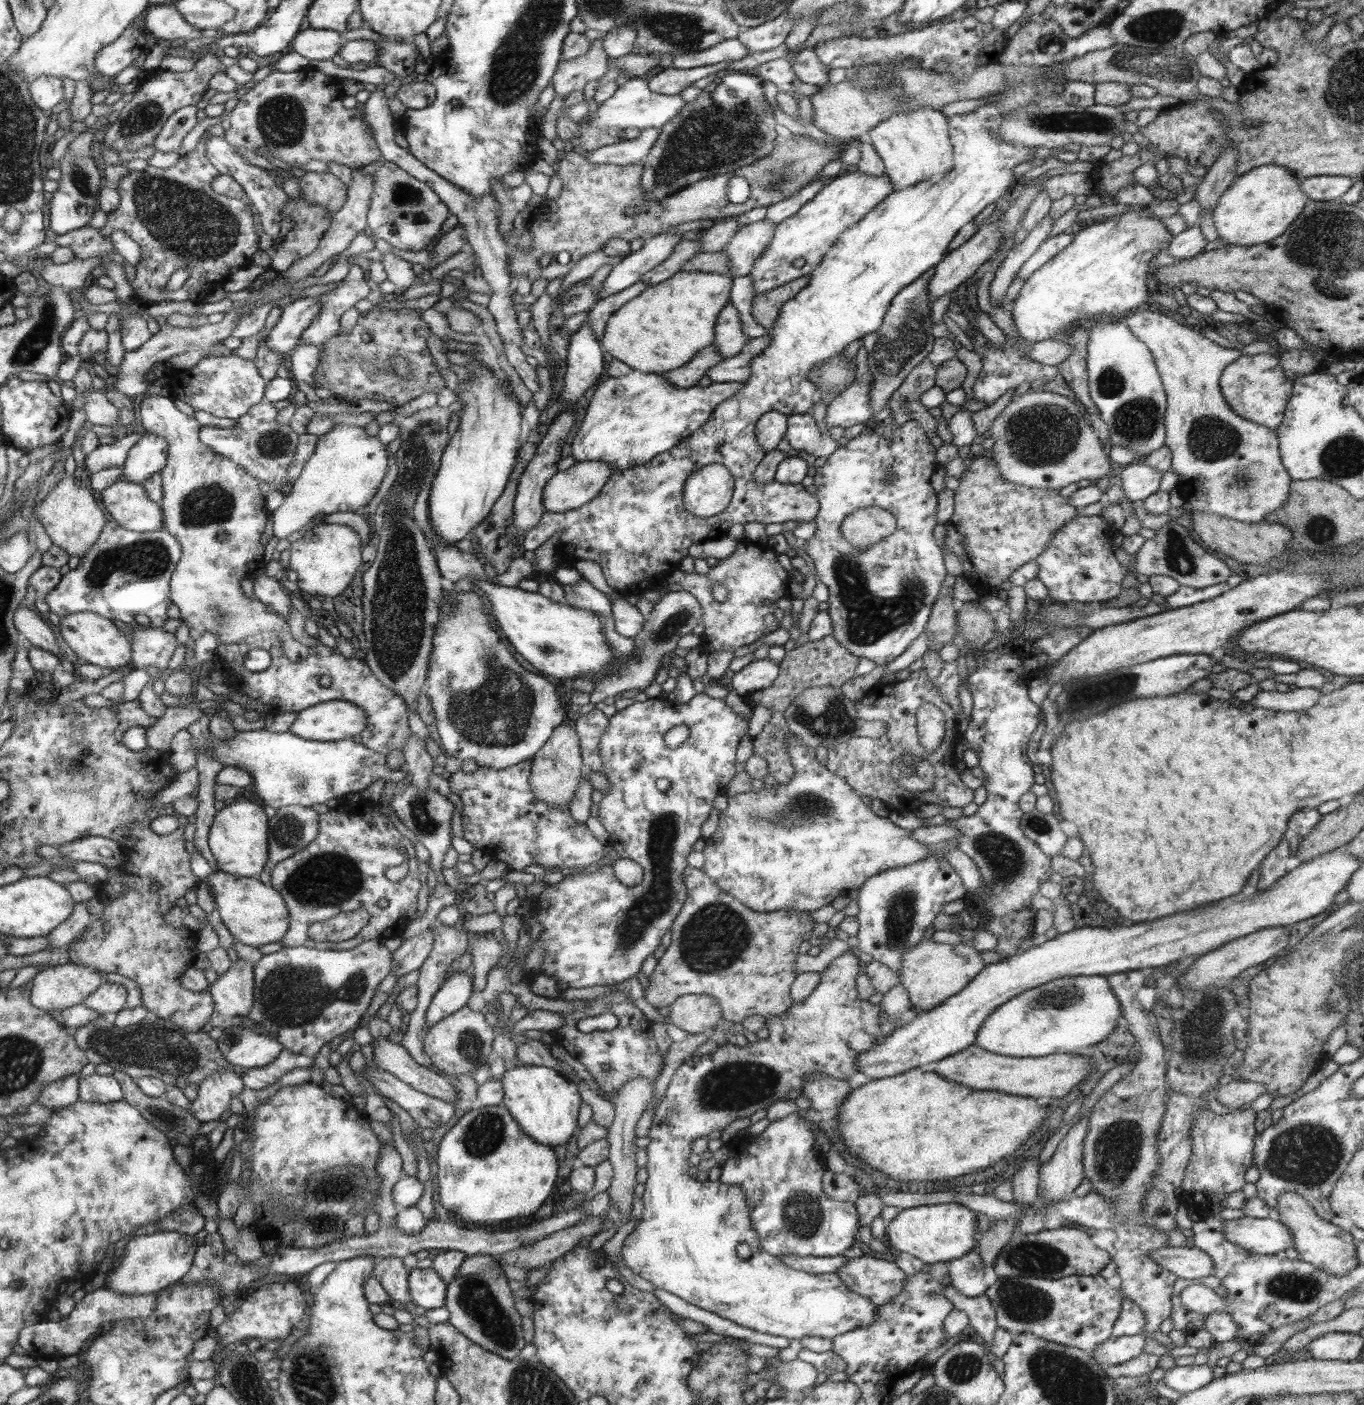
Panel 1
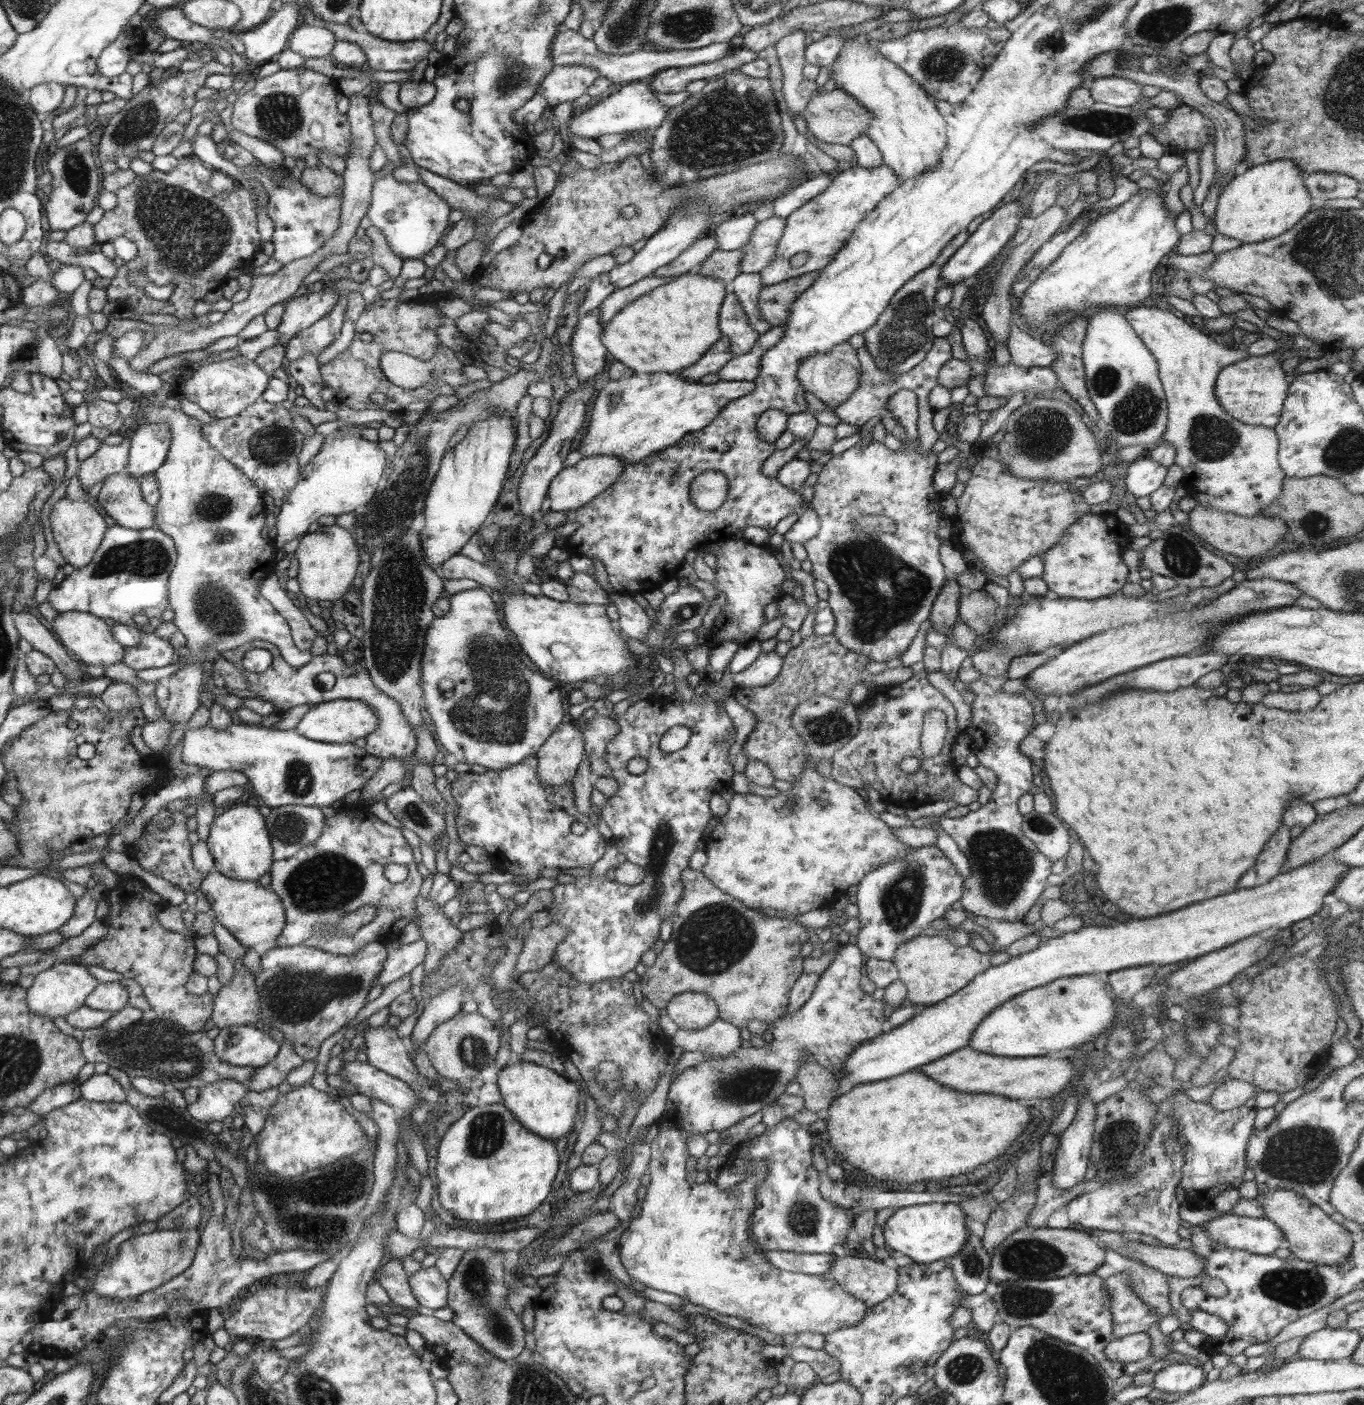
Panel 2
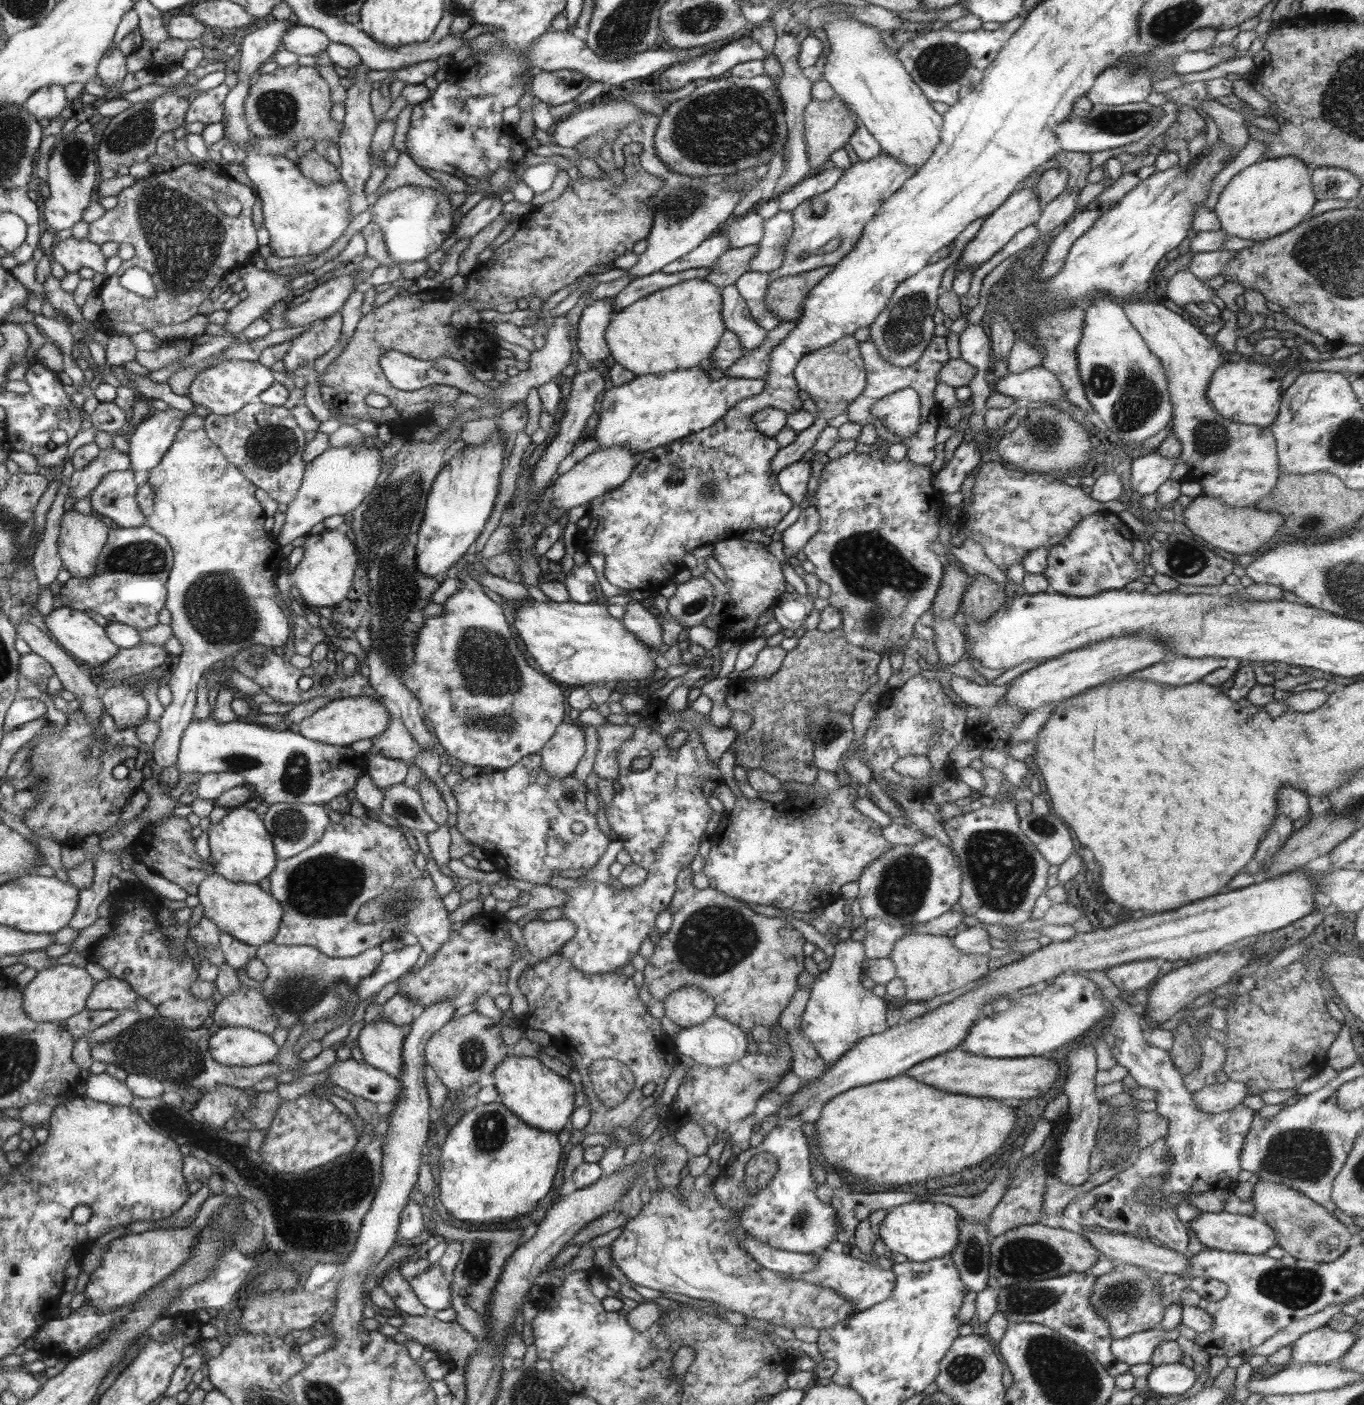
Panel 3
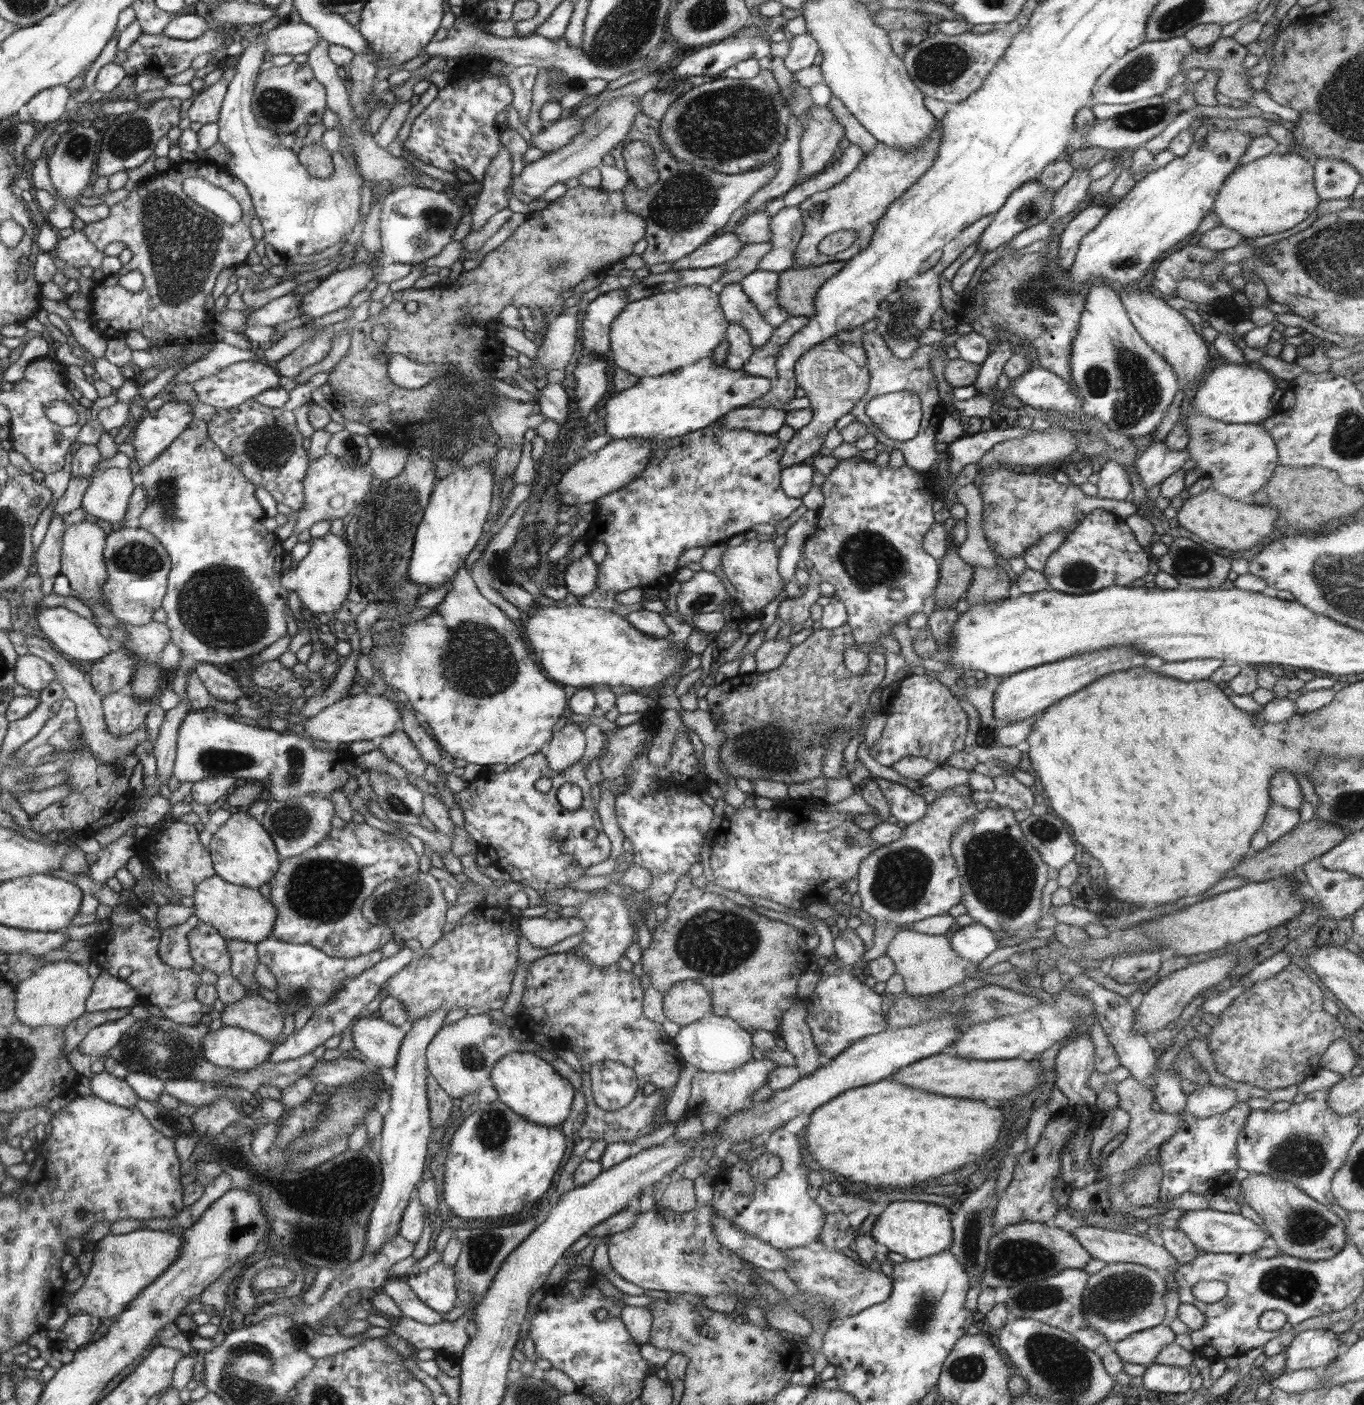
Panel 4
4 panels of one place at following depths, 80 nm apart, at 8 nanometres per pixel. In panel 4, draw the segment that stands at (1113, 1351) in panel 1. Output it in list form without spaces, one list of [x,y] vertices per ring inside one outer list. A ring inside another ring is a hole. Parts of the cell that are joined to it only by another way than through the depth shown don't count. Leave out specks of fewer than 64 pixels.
[[[1164,1323],[1135,1332],[1112,1345],[1115,1353],[1125,1363],[1132,1362],[1132,1364],[1143,1364],[1147,1367],[1155,1363],[1157,1354],[1160,1354],[1165,1346],[1174,1342],[1175,1336],[1168,1323]]]

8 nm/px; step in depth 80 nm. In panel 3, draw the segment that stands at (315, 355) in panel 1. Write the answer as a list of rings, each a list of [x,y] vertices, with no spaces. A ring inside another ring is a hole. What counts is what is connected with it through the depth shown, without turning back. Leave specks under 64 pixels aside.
[[[309,362],[300,368],[297,368],[293,372],[292,376],[305,376],[307,385],[305,386],[305,405],[308,406],[312,416],[318,420],[318,422],[326,422],[332,417],[329,411],[328,402],[323,400],[320,389],[322,384],[318,382],[318,373],[314,369],[314,365]]]

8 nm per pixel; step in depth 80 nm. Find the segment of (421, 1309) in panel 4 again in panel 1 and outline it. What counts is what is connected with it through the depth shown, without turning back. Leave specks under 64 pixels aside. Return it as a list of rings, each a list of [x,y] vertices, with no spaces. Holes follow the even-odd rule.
[[[396,1257],[376,1259],[373,1275],[389,1294],[394,1302],[408,1304],[412,1300],[408,1294],[408,1270],[404,1268],[402,1260]]]

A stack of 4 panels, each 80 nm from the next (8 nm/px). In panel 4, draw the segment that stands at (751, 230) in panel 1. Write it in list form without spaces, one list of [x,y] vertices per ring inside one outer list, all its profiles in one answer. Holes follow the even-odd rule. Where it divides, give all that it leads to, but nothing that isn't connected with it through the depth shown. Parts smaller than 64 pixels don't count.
[[[799,206],[782,208],[775,216],[771,216],[769,228],[770,232],[773,234],[770,240],[772,248],[758,263],[758,270],[780,274],[789,270],[794,265],[795,250],[799,245],[799,240],[801,240],[802,233],[805,229],[801,208]]]

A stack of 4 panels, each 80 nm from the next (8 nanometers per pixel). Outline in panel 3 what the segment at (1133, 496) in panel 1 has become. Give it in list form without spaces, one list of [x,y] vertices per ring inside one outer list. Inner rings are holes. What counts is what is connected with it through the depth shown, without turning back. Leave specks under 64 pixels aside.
[[[1157,450],[1131,461],[1130,482],[1134,493],[1142,496],[1154,494],[1172,477],[1177,460],[1162,456]]]

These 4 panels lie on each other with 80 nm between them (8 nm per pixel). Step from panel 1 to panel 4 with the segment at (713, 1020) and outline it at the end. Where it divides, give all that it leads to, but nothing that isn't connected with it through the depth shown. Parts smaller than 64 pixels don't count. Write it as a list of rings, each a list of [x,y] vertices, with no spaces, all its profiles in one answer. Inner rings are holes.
[[[680,982],[663,996],[666,1019],[680,1027],[698,1022],[713,1012],[714,997],[698,982]]]

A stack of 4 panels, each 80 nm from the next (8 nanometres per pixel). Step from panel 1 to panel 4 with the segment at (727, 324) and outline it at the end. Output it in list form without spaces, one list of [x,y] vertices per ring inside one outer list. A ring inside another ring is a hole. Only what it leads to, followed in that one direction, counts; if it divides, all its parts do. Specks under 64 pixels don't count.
[[[740,283],[725,284],[719,298],[728,322],[740,323],[757,348],[770,340],[775,328],[766,322],[765,316],[755,307]]]

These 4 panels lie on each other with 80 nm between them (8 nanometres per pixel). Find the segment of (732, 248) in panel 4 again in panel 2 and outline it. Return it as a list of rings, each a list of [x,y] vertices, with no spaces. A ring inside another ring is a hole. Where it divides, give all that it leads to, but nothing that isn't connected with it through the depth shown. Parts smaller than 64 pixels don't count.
[[[711,235],[700,238],[691,248],[687,248],[676,260],[658,268],[652,276],[676,278],[693,273],[718,248],[719,242]]]

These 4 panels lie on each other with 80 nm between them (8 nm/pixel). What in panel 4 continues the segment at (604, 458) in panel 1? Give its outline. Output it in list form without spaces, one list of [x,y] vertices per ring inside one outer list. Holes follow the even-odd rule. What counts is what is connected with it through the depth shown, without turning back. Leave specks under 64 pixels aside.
[[[712,355],[660,376],[639,377],[638,384],[616,392],[605,404],[606,432],[612,439],[639,438],[659,443],[720,422],[734,409],[762,398],[771,389],[771,379],[748,374],[728,365],[718,365]]]

